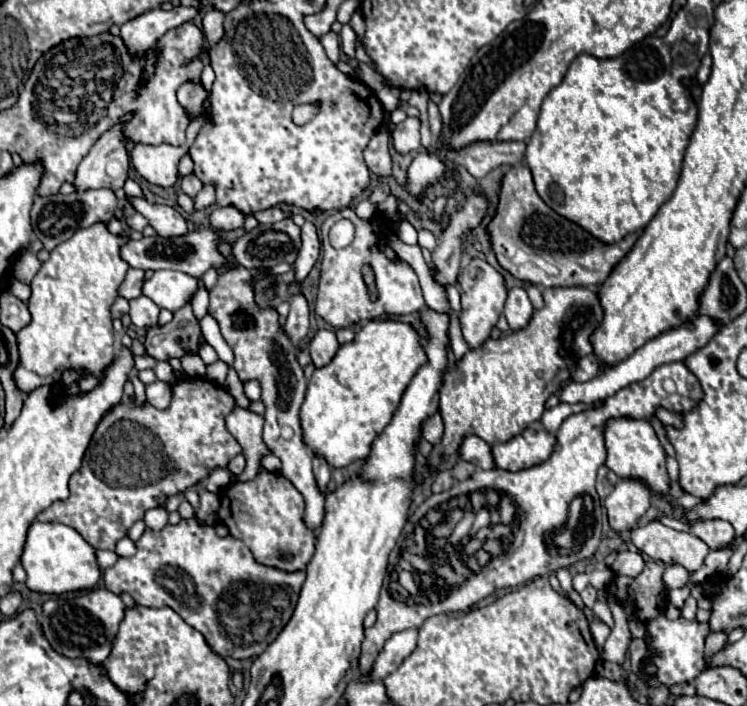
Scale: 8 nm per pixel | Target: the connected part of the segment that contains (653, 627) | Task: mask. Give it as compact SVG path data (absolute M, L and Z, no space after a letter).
M664 613L646 623L646 631L650 633L652 641L648 641L648 651L654 651L652 663L658 667L656 677L648 677L642 675L642 679L646 679L648 683L654 685L666 685L672 687L676 683L690 683L692 679L696 679L696 675L700 675L704 671L704 659L702 659L702 651L704 651L704 639L708 635L708 623L698 623L698 621L688 621L684 617L672 621L668 619Z

